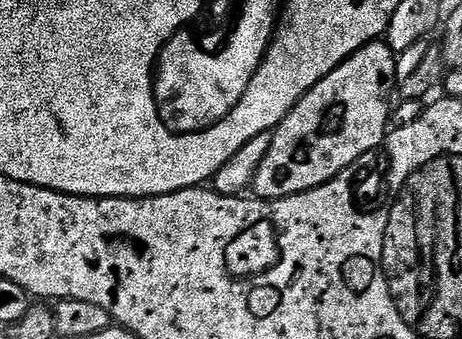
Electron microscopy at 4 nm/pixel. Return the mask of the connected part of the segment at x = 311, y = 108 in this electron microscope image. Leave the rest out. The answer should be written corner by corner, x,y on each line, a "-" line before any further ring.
373,42
318,81
271,133
270,150
254,174
251,195
257,200
277,200
317,188
362,154
379,149
390,128
388,99
394,96
396,57
387,43

